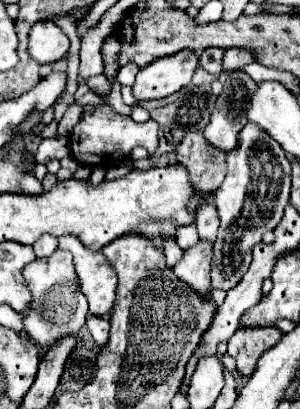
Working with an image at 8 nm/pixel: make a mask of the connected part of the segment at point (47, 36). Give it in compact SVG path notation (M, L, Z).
M49 20L33 24L29 32L29 54L39 64L49 64L63 58L69 50L69 38Z

